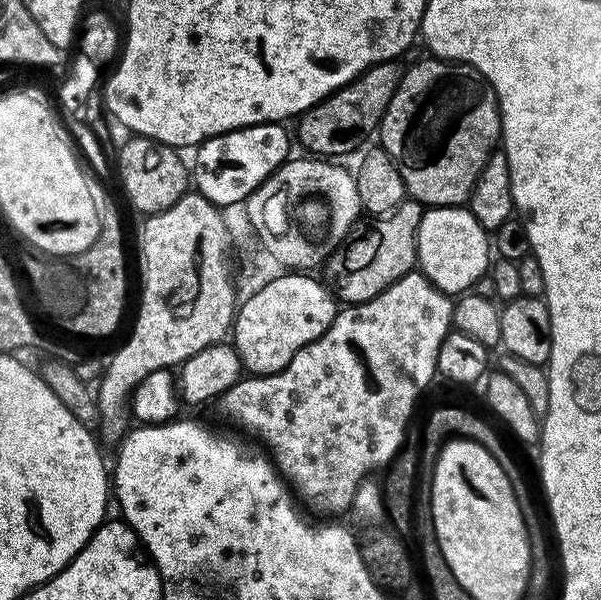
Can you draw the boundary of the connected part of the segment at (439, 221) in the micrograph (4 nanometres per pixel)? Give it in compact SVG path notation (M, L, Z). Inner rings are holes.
M463 206L429 207L420 218L416 238L419 270L449 297L471 292L476 282L489 274L488 247L490 251L489 232L484 231L472 212Z

